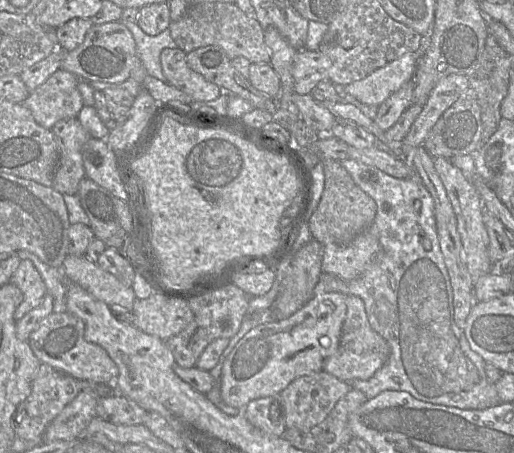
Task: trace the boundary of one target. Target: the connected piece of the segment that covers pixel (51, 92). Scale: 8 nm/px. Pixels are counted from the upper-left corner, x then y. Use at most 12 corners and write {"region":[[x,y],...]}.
{"region":[[55,71],[22,103],[46,129],[77,118],[79,79]]}

